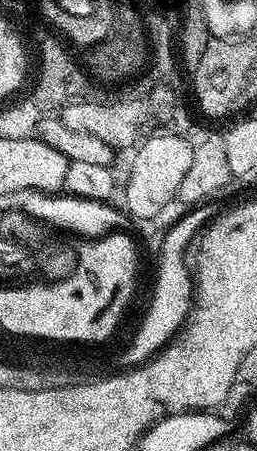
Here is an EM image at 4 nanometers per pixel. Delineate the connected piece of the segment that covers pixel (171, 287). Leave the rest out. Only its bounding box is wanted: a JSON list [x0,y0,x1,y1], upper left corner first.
[130,206,214,366]

